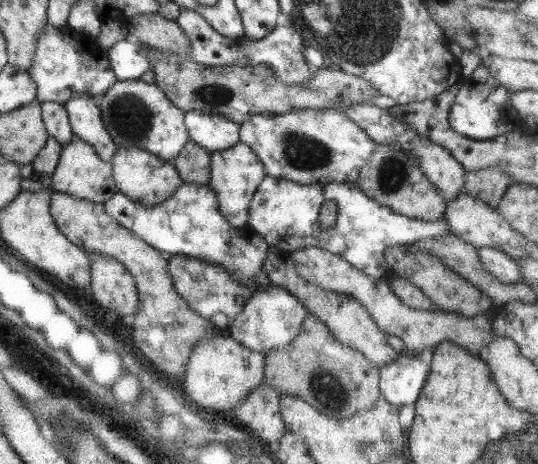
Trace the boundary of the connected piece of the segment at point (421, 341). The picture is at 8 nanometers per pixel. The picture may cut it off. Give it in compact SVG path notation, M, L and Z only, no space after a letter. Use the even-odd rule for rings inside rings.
M300 247L295 251L288 251L293 258L297 273L311 285L335 291L345 292L353 296L373 318L373 321L387 335L396 335L403 340L406 351L419 356L429 347L436 348L442 341L451 341L465 349L469 354L480 357L484 347L494 339L493 324L497 312L466 318L461 314L433 313L432 310L416 311L407 307L399 297L393 293L391 286L384 279L372 278L353 267L342 254L333 254L319 247Z

